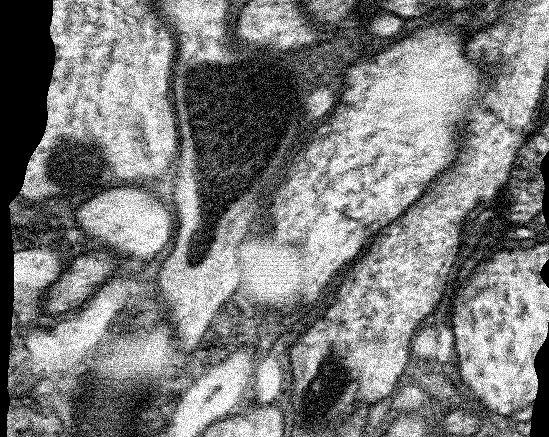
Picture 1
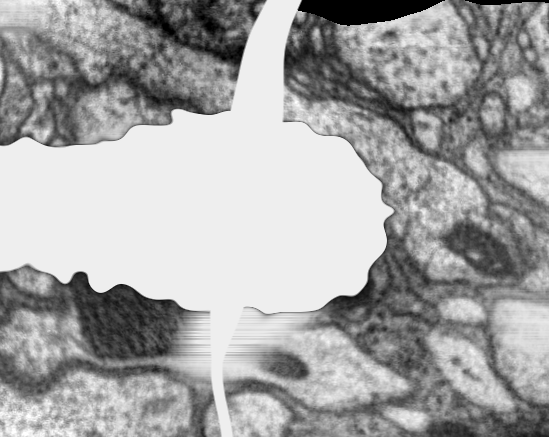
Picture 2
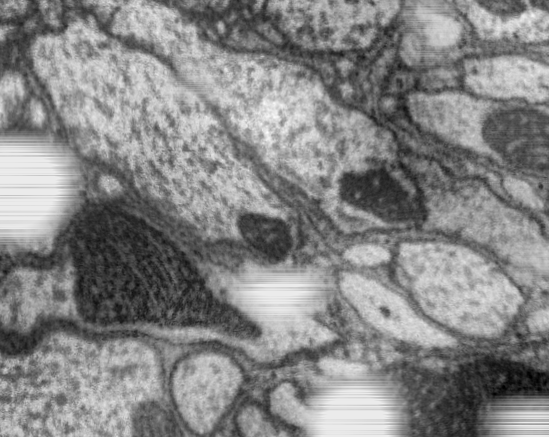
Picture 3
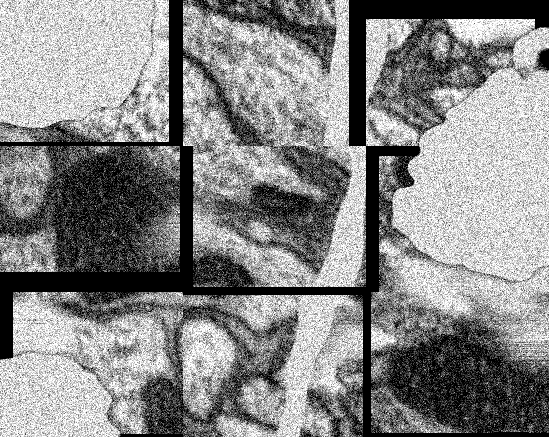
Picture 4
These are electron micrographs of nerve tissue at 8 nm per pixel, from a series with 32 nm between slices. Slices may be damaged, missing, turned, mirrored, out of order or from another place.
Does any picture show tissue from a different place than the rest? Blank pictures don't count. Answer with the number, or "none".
none

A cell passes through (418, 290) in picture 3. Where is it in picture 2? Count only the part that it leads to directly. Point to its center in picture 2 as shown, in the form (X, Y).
(543, 353)

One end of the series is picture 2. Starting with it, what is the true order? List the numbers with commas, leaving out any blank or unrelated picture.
2, 1, 3, 4

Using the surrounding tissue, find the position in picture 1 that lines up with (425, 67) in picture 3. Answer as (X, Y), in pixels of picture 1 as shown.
(449, 436)

